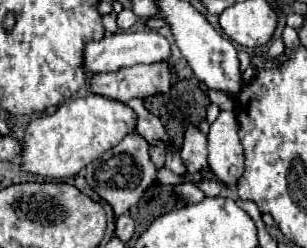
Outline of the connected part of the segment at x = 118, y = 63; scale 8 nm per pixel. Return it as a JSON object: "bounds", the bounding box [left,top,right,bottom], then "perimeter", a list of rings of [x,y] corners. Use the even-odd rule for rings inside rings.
{"bounds":[84,28,170,72],"perimeter":[[[140,28],[136,32],[116,32],[104,36],[100,42],[86,44],[84,50],[84,68],[86,72],[116,72],[126,66],[136,66],[136,64],[152,64],[166,60],[170,56],[170,42],[148,28]]]}

